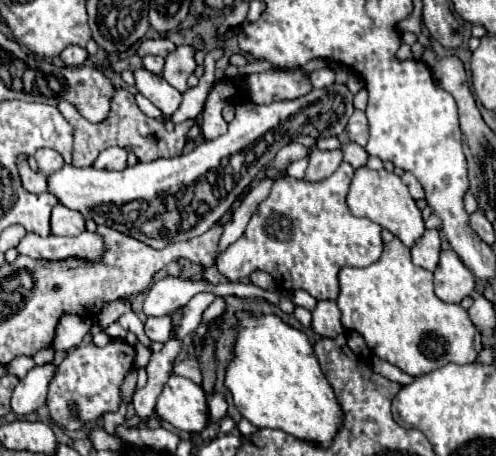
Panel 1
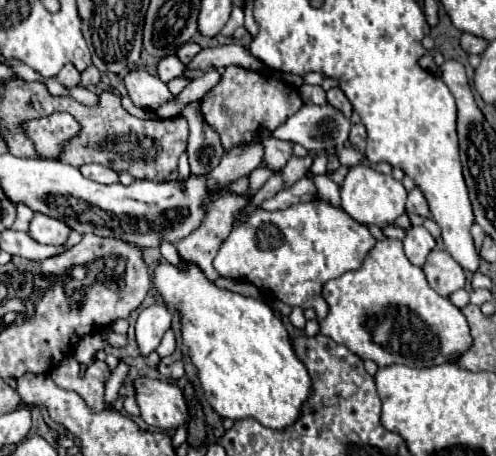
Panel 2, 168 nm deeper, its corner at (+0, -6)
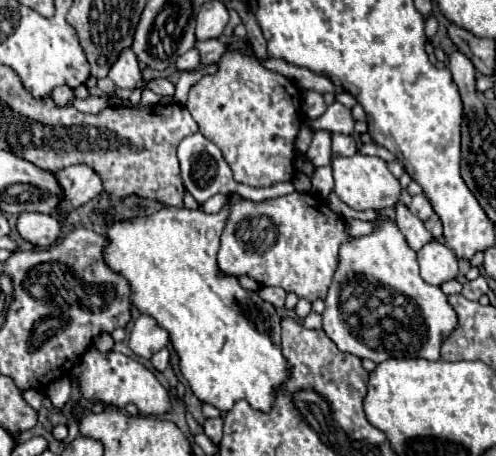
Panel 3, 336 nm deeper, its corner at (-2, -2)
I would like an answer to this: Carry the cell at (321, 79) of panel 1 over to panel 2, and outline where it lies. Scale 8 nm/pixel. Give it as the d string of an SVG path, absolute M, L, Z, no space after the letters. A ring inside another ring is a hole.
M301 86L301 98L305 104L325 104L325 90L321 86Z

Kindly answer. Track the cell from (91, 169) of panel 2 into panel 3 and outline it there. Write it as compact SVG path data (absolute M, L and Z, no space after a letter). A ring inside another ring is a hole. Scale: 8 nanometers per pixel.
M75 164L75 166L63 168L57 172L57 180L65 194L59 206L61 212L57 214L59 220L63 220L69 212L73 212L75 208L83 206L85 202L89 202L91 198L103 192L103 180L99 178L99 174L95 174L95 170L91 170L91 166Z

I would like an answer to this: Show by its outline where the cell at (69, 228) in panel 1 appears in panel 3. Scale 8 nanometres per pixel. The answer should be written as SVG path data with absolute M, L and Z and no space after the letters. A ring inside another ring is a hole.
M21 214L17 220L21 238L37 248L49 248L61 238L61 222L49 214Z

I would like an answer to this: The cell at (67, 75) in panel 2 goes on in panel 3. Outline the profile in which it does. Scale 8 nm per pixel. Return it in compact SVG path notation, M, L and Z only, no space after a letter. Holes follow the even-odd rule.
M63 84L63 86L57 86L55 90L53 90L53 100L57 102L57 104L71 104L73 102L73 88L71 86L67 86L67 84Z

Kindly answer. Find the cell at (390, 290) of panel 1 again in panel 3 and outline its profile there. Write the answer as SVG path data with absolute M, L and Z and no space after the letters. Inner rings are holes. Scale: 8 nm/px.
M379 216L379 230L343 244L339 256L341 262L333 276L333 284L325 298L323 310L323 330L337 344L337 348L341 352L355 354L357 358L369 358L377 364L389 358L439 360L443 338L447 338L447 334L451 334L451 330L455 330L459 322L443 290L439 286L423 282L415 252L407 246L405 236L399 232L399 228L389 218Z

